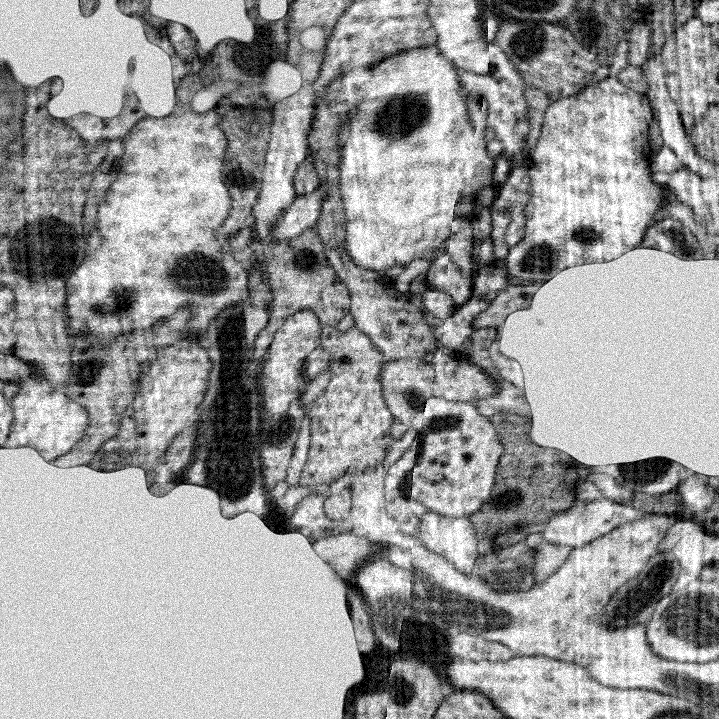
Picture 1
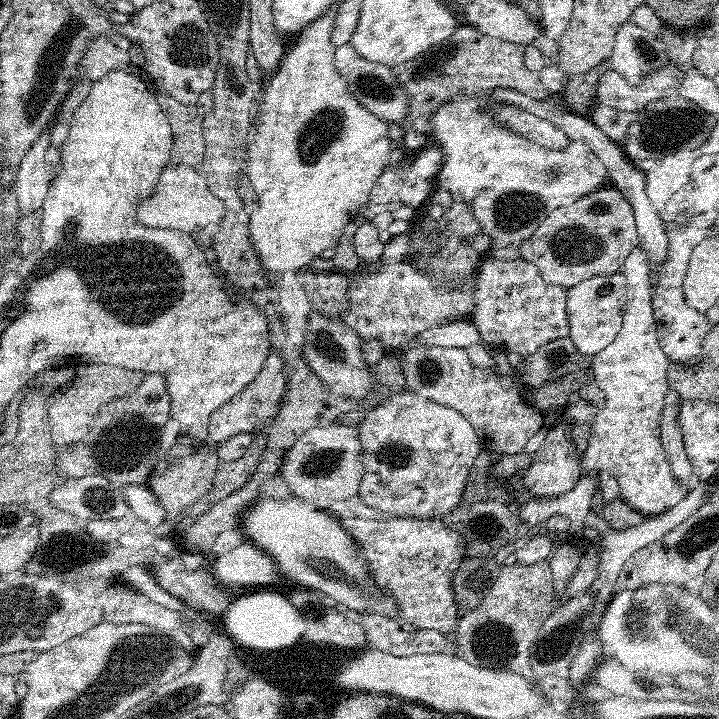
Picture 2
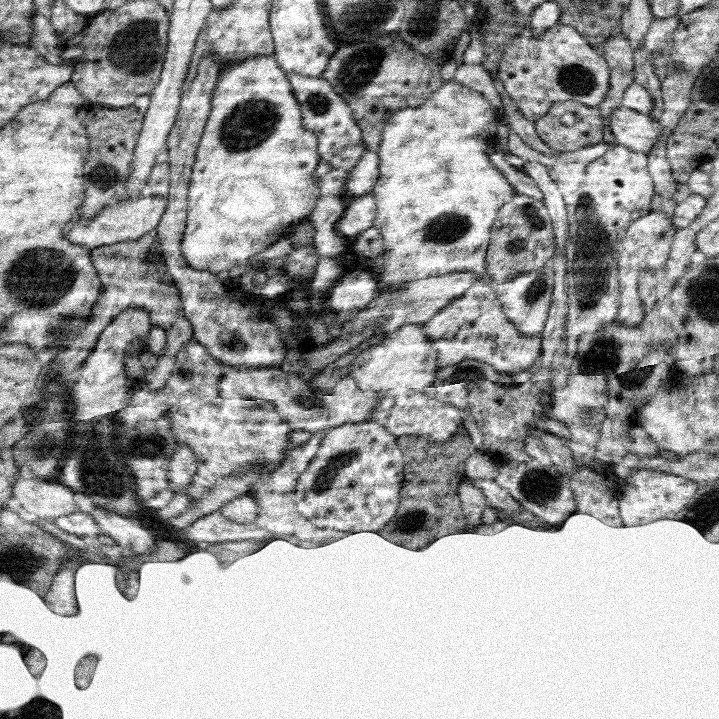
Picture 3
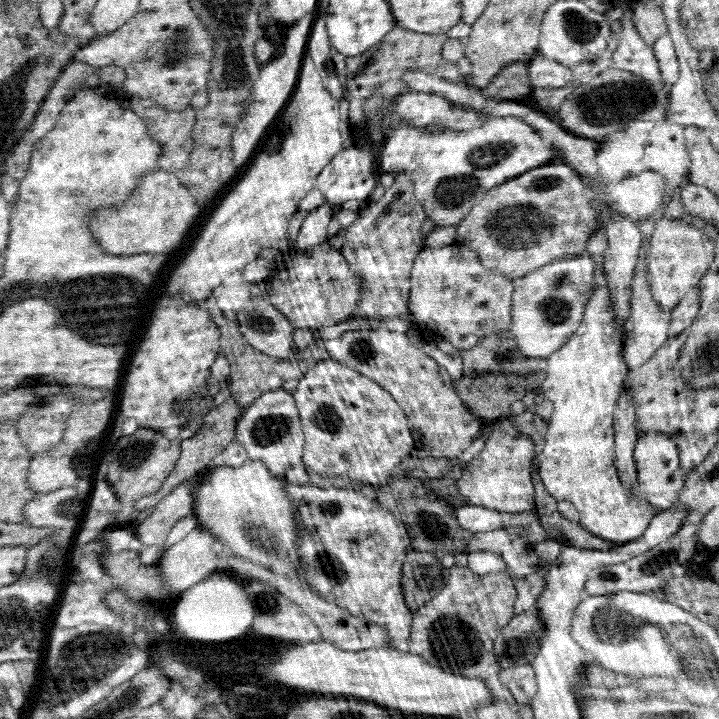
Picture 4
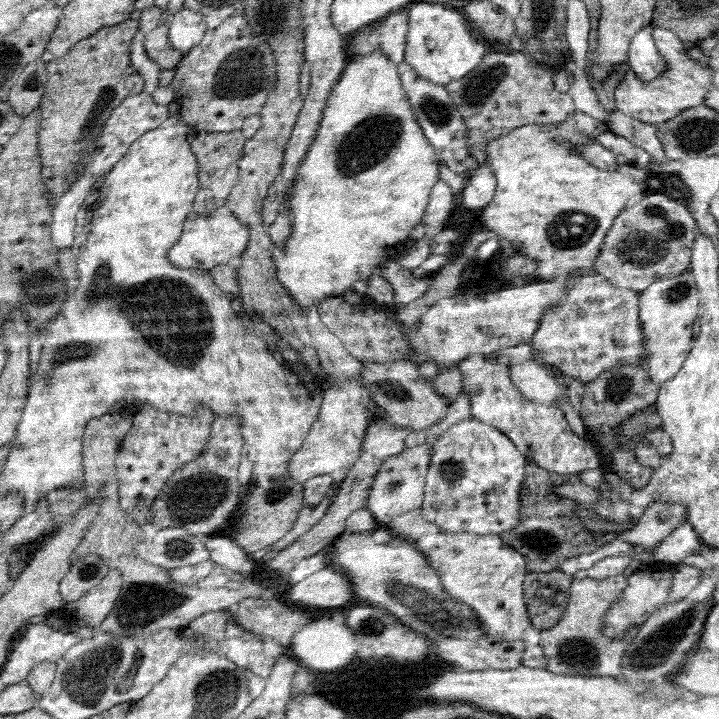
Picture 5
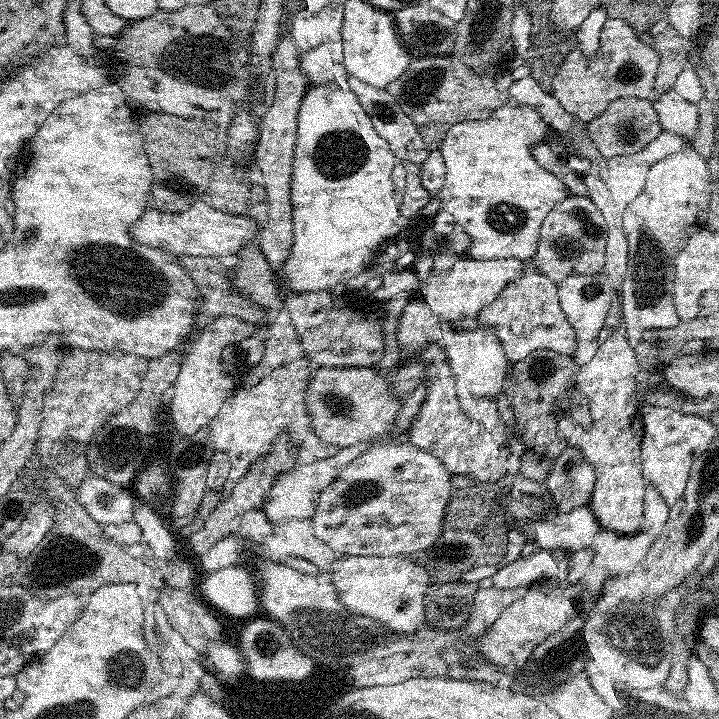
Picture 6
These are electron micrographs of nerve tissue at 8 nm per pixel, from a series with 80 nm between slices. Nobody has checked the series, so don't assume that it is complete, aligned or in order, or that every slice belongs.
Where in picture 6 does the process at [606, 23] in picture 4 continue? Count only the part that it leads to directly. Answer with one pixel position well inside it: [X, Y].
[588, 34]

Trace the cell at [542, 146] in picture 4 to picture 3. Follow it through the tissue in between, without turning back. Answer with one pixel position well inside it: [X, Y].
[439, 151]

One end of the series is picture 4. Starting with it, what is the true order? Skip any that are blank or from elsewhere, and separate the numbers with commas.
4, 2, 5, 6, 3, 1

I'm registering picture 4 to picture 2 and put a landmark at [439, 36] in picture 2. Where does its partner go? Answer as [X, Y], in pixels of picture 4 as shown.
[378, 32]

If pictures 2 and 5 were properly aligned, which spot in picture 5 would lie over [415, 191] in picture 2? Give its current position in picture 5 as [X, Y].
[460, 221]

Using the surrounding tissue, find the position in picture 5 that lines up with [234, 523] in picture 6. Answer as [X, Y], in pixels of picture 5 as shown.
[338, 529]

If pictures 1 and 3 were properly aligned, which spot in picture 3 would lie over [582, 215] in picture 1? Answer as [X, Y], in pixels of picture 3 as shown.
[442, 213]

